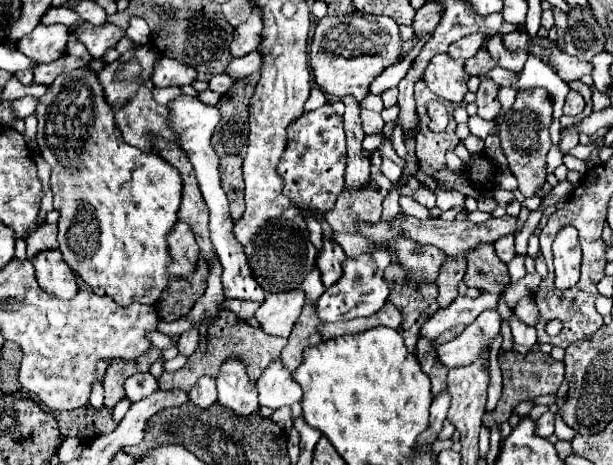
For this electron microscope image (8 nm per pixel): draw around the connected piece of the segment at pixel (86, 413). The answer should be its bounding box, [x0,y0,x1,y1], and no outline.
[56,406,118,444]

